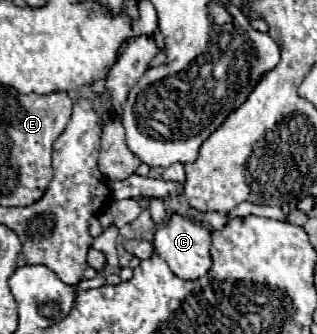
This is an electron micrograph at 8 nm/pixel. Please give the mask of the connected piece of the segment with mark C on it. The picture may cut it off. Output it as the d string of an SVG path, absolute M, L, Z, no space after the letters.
M174 213L164 227L160 227L154 235L154 249L156 255L160 255L172 269L174 275L178 275L180 279L198 279L202 275L208 273L208 269L212 267L212 259L210 259L210 245L212 245L212 229L200 223L194 223L194 219Z

